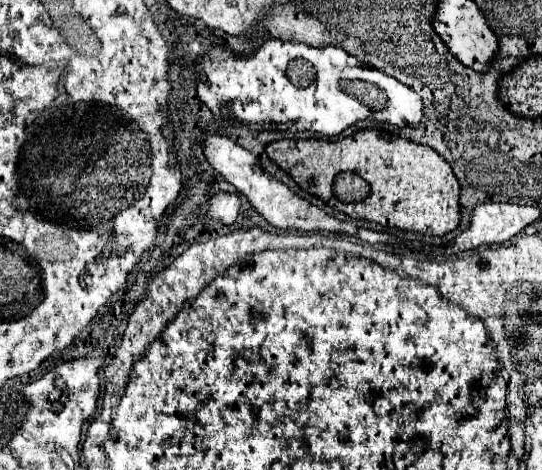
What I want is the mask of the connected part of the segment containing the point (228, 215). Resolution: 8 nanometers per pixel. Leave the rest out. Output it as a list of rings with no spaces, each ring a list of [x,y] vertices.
[[[215,192],[209,198],[207,216],[209,216],[209,220],[219,220],[223,224],[233,224],[239,216],[239,206],[241,206],[241,200],[239,200],[237,194]]]

